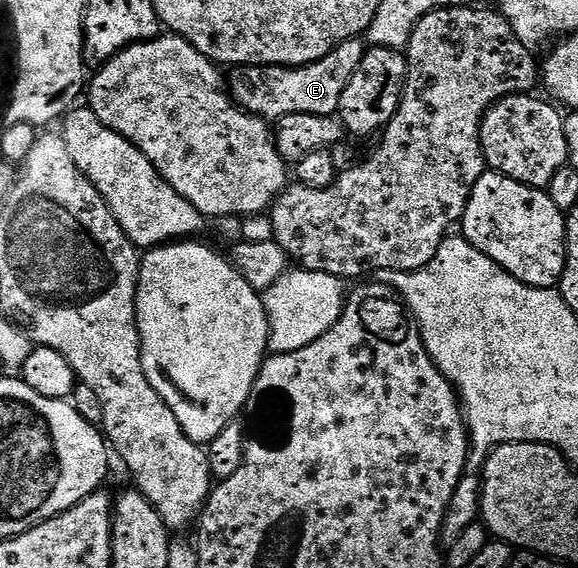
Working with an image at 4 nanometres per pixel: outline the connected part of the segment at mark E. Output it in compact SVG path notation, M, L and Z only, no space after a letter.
M363 39L342 42L326 58L300 68L283 68L280 64L249 64L235 69L230 76L230 95L236 105L263 120L275 122L286 118L286 114L318 114L336 116L340 111L342 93L354 78L354 70L362 62L366 51Z

